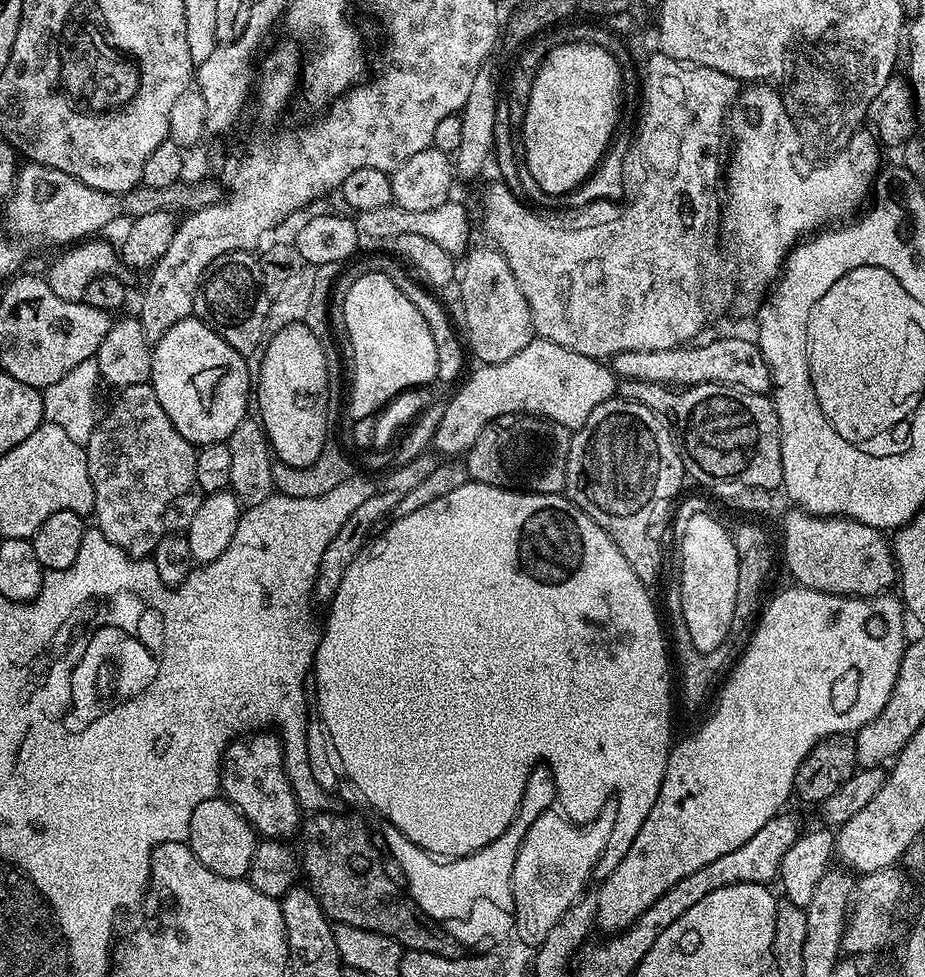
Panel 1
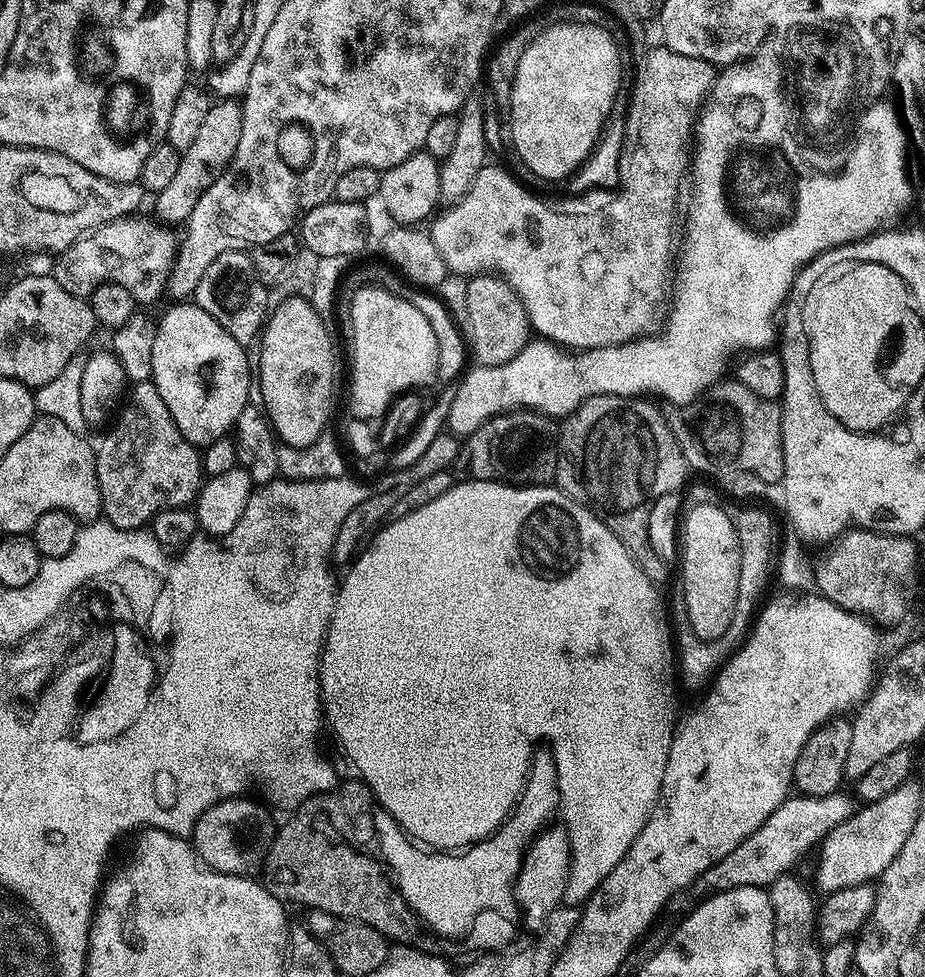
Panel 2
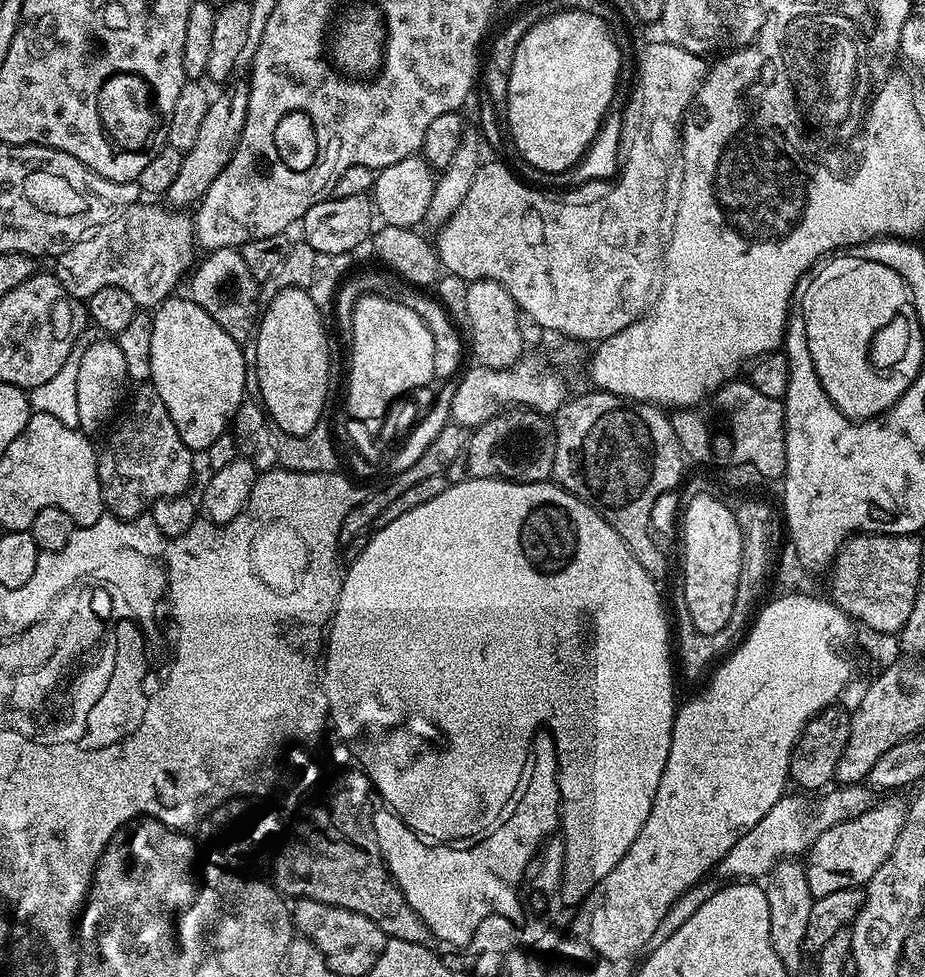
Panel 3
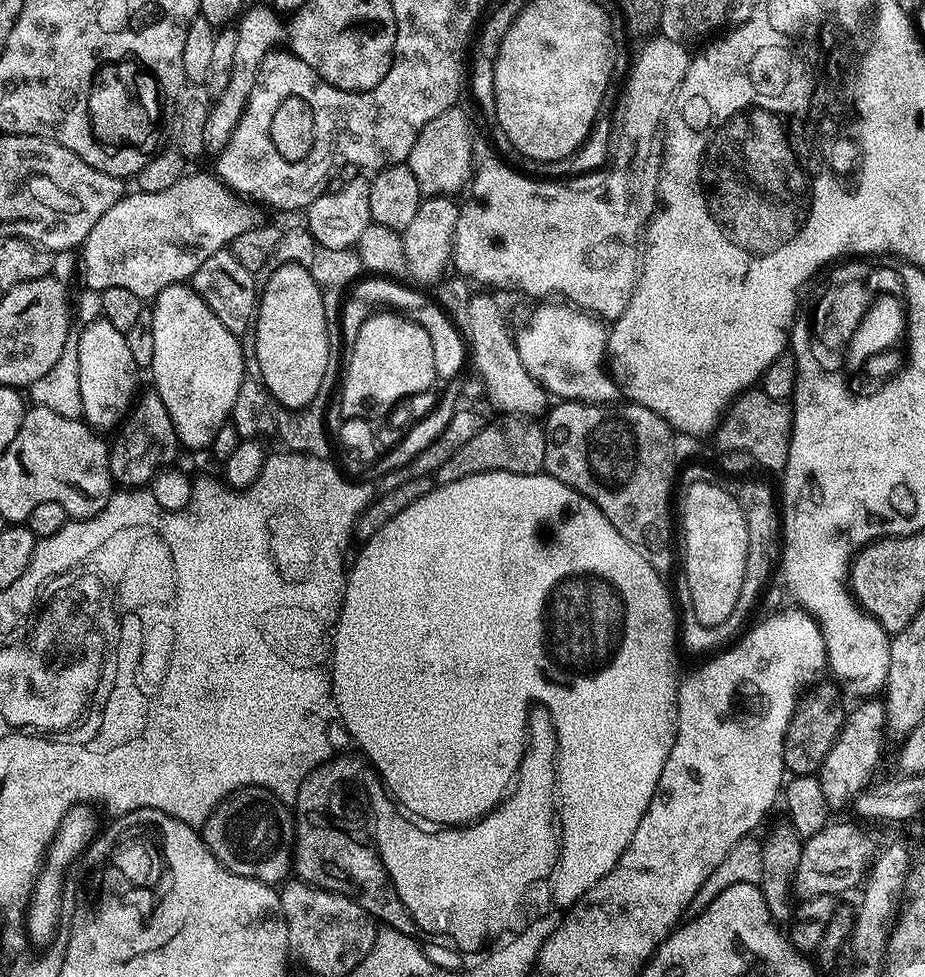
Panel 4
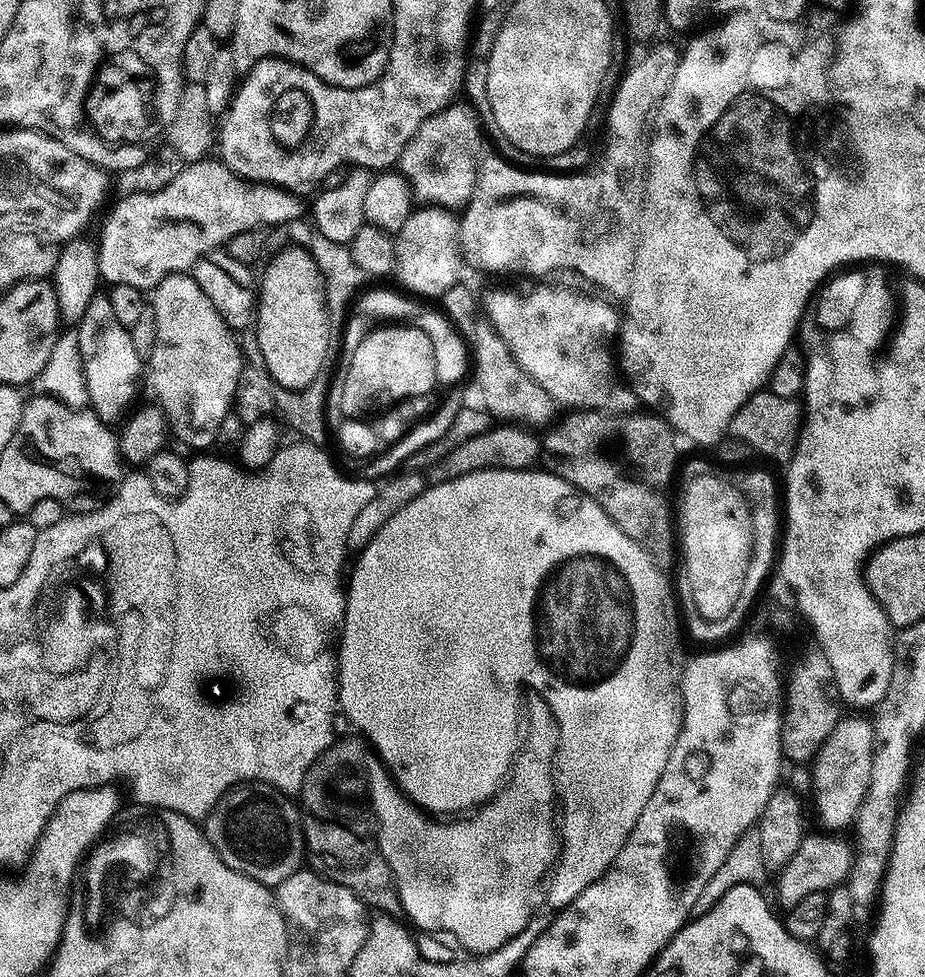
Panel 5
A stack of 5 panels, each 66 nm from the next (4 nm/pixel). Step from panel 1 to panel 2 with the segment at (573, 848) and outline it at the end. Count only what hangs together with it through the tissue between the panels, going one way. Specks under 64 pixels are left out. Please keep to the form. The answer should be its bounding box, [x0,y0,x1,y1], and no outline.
[514,826,572,934]

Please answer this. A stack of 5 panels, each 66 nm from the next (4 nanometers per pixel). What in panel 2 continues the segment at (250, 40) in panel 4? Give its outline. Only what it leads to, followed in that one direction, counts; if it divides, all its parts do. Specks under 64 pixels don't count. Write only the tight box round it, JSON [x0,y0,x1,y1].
[155,101,242,225]

